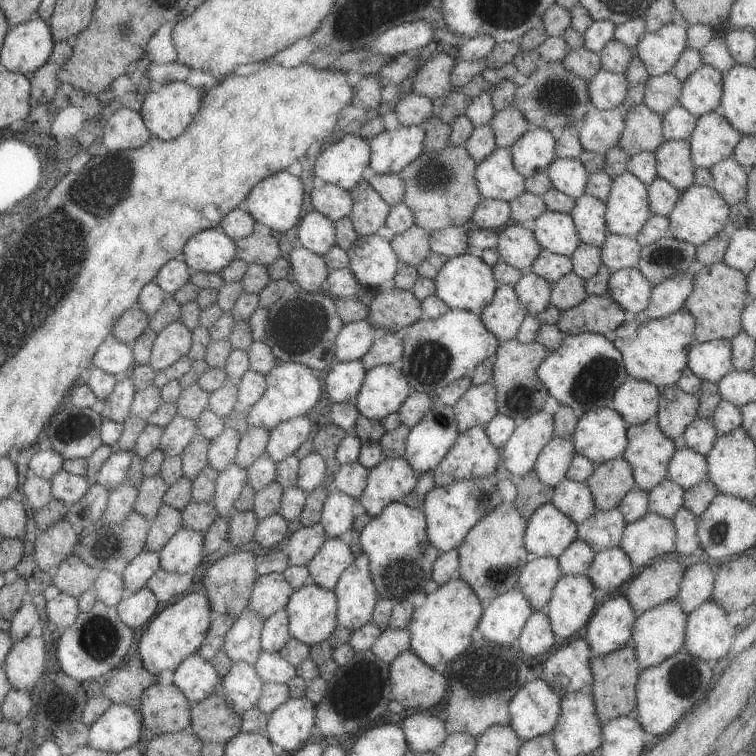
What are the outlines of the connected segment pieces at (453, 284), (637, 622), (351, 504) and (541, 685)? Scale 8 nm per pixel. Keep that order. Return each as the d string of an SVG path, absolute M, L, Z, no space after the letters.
M467 252L448 258L432 278L434 284L433 294L444 302L450 309L461 309L479 315L481 309L491 300L497 288L492 267L487 266L475 254Z
M674 599L636 615L632 624L630 639L626 642L626 645L634 650L640 672L644 668L659 664L681 648L684 641L685 623L686 612L679 608L678 602L675 602Z
M330 490L323 501L318 522L326 538L338 537L347 532L355 520L357 500L349 495Z
M534 675L511 697L508 725L518 739L529 739L549 733L559 716L560 696L538 676Z

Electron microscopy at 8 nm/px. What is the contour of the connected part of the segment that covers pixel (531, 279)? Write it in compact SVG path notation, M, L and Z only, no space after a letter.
M524 270L512 287L527 315L535 316L550 305L550 284L531 271Z

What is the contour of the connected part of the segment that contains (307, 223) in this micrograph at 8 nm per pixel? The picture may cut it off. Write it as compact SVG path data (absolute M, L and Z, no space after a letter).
M317 211L305 213L297 221L297 244L323 256L334 245L334 223Z

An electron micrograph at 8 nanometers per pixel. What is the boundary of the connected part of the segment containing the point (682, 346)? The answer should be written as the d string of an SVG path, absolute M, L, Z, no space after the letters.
M676 310L653 320L634 319L621 323L616 329L613 346L620 352L624 371L634 379L650 382L659 389L675 384L686 367L687 351L694 344L694 318L686 310Z

